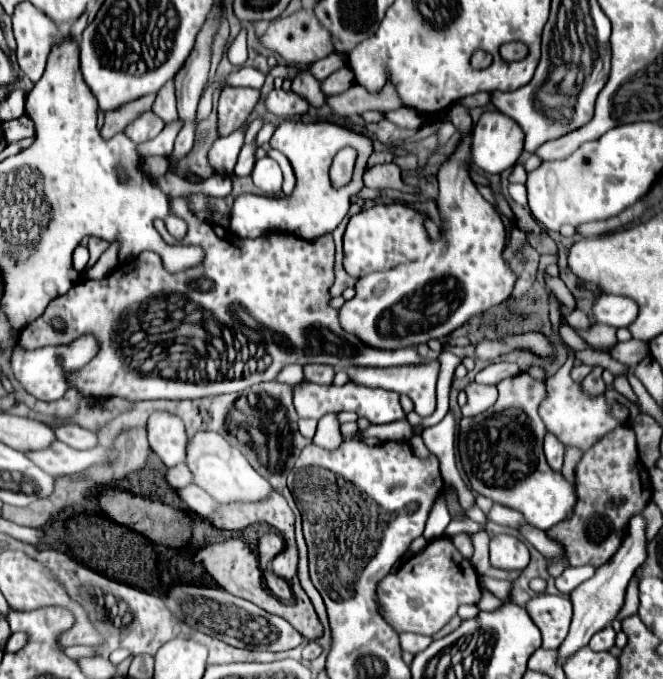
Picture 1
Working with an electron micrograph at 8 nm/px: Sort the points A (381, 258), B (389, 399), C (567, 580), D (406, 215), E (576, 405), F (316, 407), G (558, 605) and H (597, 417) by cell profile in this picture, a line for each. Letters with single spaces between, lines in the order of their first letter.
A D
B F
C
E H
G

